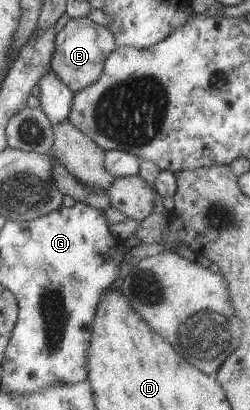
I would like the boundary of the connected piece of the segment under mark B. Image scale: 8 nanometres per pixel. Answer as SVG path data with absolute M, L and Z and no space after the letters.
M71 18L55 36L55 53L51 69L74 94L79 93L102 78L104 63L116 47L114 35L107 27L100 26L89 18Z

